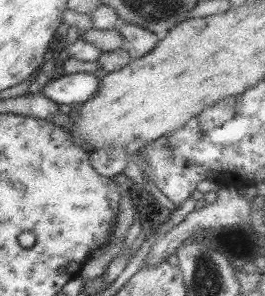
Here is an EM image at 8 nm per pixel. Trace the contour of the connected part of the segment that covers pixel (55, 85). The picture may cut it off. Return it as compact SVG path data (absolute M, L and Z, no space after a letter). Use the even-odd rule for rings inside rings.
M74 73L59 77L42 87L44 93L36 93L48 97L49 101L59 105L81 103L96 96L99 89L99 79L90 73Z

